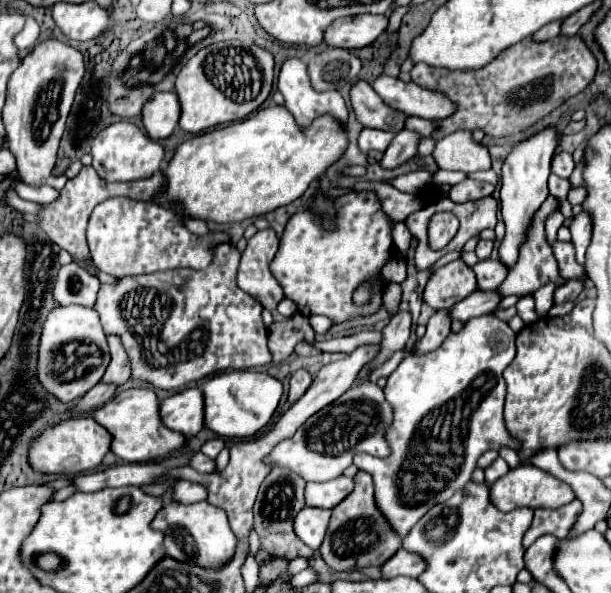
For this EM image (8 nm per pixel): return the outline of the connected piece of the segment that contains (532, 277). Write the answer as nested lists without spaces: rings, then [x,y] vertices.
[[[548,195],[548,199],[544,201],[544,209],[538,209],[536,215],[532,217],[532,231],[528,231],[528,243],[524,243],[524,247],[520,247],[520,259],[516,261],[516,267],[510,267],[506,281],[498,287],[502,295],[530,295],[548,281],[552,281],[556,285],[564,283],[564,279],[558,273],[558,265],[552,255],[552,249],[544,235],[544,221],[554,209],[558,209],[558,201],[556,201],[556,197]]]

